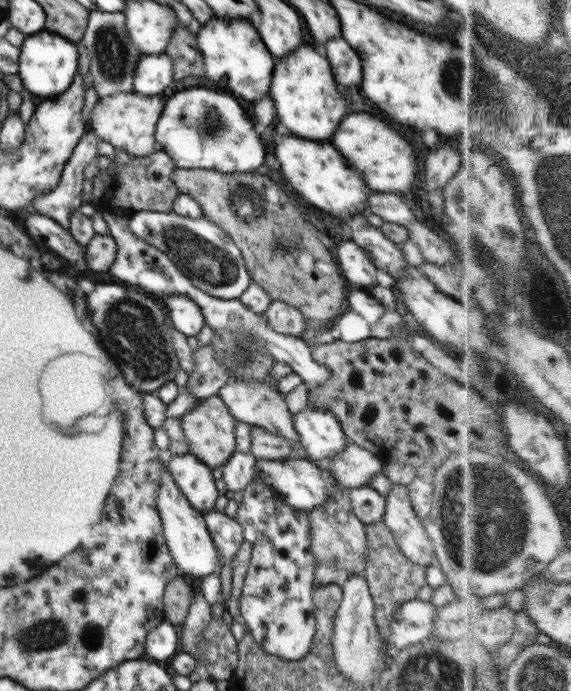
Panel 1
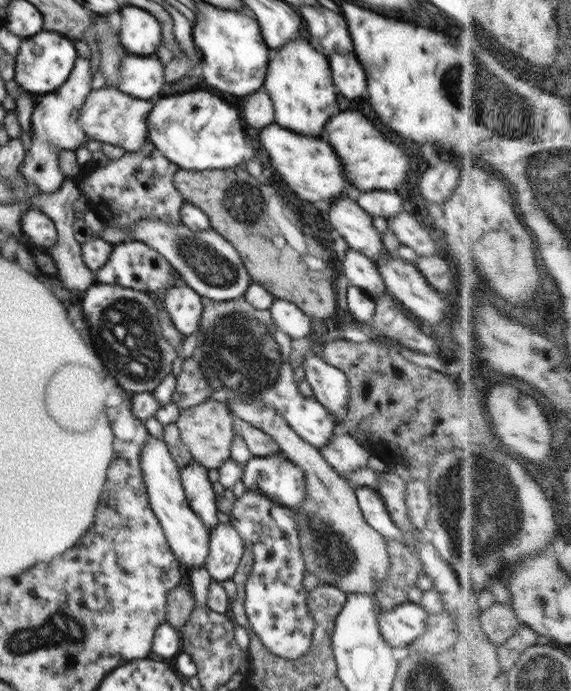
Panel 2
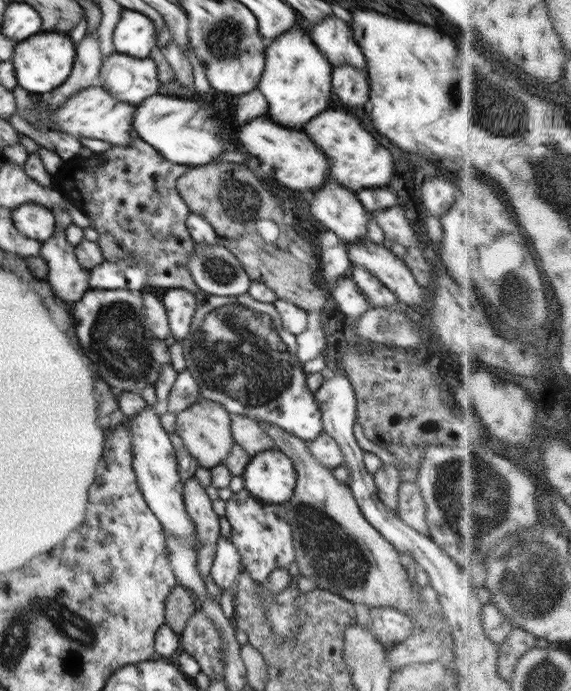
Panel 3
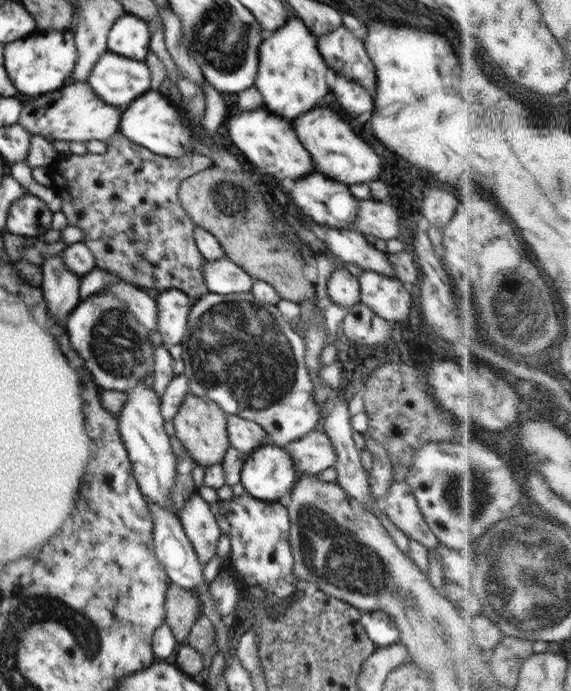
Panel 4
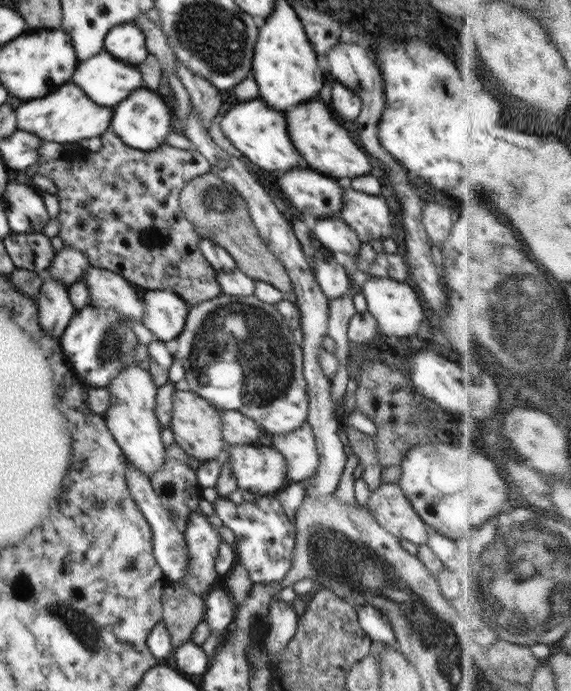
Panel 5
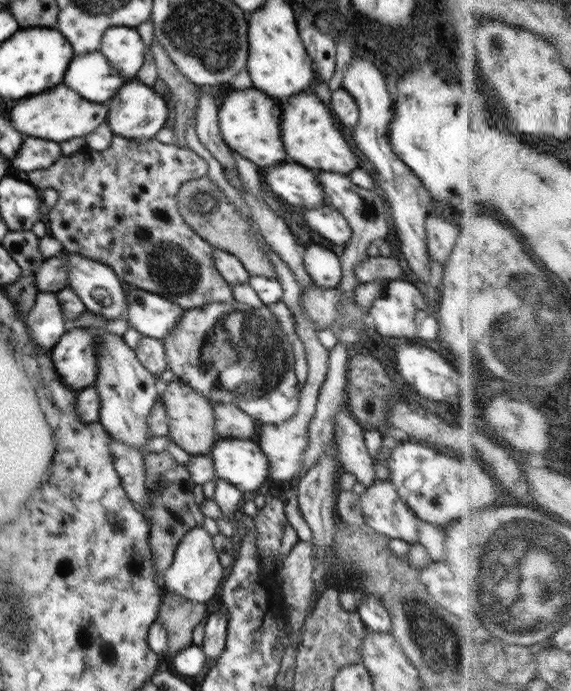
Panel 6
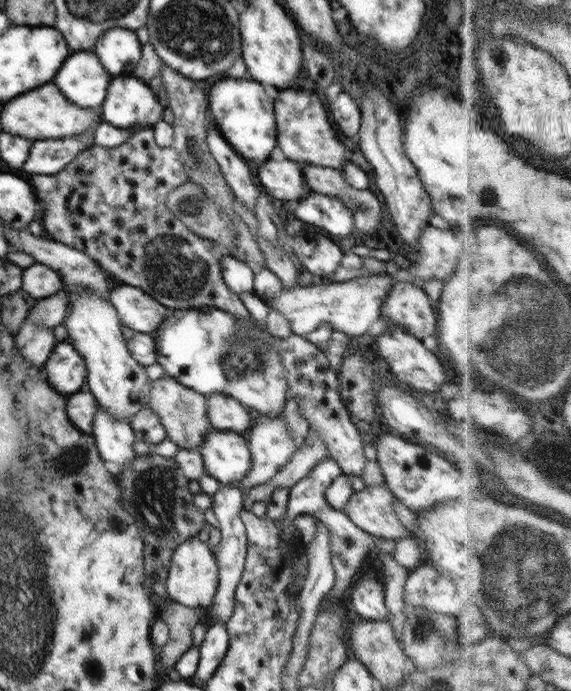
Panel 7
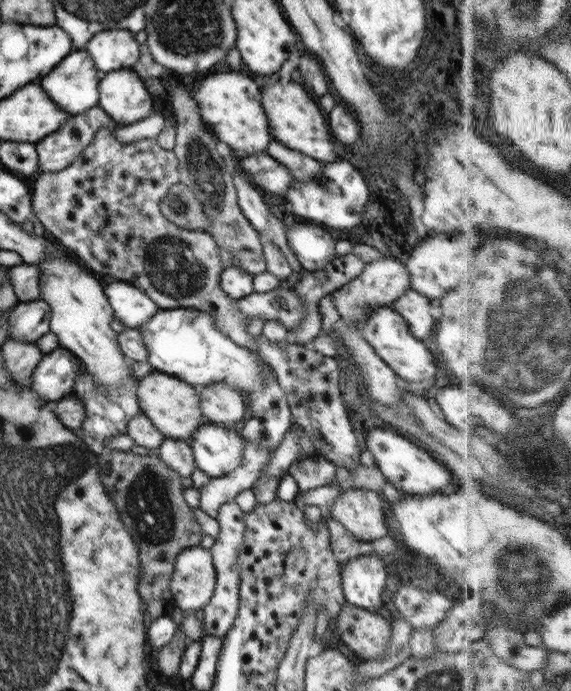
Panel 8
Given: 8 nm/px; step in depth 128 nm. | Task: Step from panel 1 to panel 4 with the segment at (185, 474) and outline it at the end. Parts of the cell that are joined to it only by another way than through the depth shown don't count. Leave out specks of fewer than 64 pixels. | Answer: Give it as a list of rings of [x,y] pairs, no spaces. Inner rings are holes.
[[[199,492],[192,493],[192,497],[176,516],[202,561],[202,566],[206,566],[216,555],[216,547],[222,535],[216,517],[210,511],[209,503],[200,497]]]

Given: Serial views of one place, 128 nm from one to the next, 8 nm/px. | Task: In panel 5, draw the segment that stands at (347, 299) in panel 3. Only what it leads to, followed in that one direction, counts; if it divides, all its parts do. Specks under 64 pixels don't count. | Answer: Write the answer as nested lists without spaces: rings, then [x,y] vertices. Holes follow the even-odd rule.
[[[315,254],[315,281],[329,300],[344,296],[351,289],[351,281],[346,270],[330,256]]]

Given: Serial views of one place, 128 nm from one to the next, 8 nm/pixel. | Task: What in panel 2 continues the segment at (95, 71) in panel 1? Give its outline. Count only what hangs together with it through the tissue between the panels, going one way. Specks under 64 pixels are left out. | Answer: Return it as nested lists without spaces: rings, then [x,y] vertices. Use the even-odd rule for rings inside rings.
[[[113,12],[109,15],[99,15],[94,24],[96,44],[100,50],[100,67],[106,86],[116,87],[120,78],[122,58],[130,56],[130,51],[120,43],[121,13]]]

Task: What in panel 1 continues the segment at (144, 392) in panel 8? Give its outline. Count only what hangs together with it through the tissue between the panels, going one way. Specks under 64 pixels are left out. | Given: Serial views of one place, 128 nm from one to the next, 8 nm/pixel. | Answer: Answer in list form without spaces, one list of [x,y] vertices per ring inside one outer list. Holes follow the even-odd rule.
[[[212,395],[198,401],[180,418],[184,436],[190,446],[189,451],[212,469],[226,464],[236,451],[235,426],[237,421],[219,395]]]

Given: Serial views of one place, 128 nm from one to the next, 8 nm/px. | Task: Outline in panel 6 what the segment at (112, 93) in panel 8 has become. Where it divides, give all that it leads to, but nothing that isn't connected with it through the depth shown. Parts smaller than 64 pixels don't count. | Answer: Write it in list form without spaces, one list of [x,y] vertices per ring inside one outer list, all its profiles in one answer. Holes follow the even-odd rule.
[[[140,80],[126,82],[116,96],[107,103],[107,123],[114,135],[128,138],[130,142],[146,142],[164,128],[168,118],[168,107],[163,97]]]

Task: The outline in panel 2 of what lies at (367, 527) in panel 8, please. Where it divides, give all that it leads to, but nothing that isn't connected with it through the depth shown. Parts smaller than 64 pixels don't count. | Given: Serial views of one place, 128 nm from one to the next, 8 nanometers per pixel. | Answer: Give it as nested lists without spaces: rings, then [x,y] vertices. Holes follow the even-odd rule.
[[[415,477],[406,483],[405,503],[412,525],[423,531],[431,509],[426,478]]]

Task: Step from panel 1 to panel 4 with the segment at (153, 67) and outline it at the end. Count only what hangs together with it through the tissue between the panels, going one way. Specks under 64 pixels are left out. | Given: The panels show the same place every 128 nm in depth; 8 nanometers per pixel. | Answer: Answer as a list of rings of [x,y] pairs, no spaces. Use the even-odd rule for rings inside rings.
[[[107,51],[90,70],[86,83],[102,101],[123,108],[150,91],[150,68],[144,61]]]

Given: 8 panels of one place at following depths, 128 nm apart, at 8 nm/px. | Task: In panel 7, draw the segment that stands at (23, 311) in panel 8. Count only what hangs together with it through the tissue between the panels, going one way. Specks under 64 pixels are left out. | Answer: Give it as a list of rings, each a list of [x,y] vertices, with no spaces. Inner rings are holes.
[[[58,291],[52,296],[38,299],[38,303],[29,311],[26,322],[52,327],[62,325],[72,311],[72,304],[66,291]]]

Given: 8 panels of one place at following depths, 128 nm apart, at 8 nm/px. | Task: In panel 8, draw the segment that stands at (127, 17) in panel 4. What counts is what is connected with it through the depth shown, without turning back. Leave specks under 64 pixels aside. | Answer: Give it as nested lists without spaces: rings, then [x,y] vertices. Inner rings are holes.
[[[104,30],[90,38],[84,50],[90,53],[102,75],[122,69],[133,69],[139,57],[135,33],[129,30]]]

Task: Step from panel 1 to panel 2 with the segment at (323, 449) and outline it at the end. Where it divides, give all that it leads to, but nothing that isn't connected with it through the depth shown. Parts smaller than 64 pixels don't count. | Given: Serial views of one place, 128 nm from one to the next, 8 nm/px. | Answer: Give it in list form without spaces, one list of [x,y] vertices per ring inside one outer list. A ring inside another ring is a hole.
[[[244,296],[228,301],[212,301],[206,297],[201,299],[203,314],[197,330],[198,338],[194,342],[191,356],[198,361],[204,379],[207,379],[207,383],[210,384],[213,391],[211,398],[221,403],[244,400],[264,403],[264,405],[276,409],[276,413],[282,415],[292,430],[308,444],[317,449],[328,446],[334,436],[334,419],[329,418],[326,407],[322,406],[315,398],[300,394],[297,383],[294,381],[294,369],[290,363],[282,360],[279,346],[270,334],[270,332],[276,331],[277,326],[271,320],[269,310],[255,310],[247,301]]]

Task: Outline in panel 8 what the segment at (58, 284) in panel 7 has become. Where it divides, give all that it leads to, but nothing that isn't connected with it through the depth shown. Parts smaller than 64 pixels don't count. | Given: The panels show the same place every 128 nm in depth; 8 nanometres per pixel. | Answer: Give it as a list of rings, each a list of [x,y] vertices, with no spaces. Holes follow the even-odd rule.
[[[28,263],[9,268],[9,278],[20,303],[40,299],[41,274],[38,265]]]

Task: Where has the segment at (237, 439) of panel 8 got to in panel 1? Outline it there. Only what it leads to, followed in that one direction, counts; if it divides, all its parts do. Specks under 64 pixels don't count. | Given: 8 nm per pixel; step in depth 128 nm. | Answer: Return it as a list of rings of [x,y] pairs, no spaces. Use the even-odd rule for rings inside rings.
[[[288,458],[286,460],[256,460],[254,476],[262,475],[262,479],[270,485],[270,489],[280,494],[284,502],[292,508],[310,511],[320,504],[326,504],[326,498],[336,490],[339,482],[331,471],[319,468],[313,460],[308,458]]]

